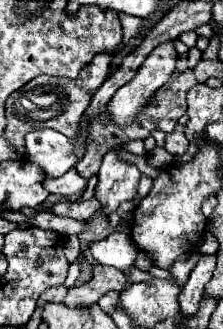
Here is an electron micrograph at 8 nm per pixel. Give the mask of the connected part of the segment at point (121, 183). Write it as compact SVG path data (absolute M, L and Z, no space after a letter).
M113 150L105 154L97 176L99 182L95 188L95 198L101 202L103 216L113 214L121 202L137 198L141 172L137 170L137 166L123 162Z

